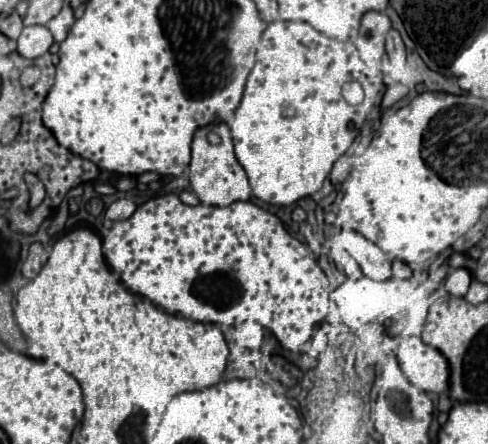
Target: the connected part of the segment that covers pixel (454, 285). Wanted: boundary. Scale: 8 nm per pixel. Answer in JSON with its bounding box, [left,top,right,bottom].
[444,269,472,297]

